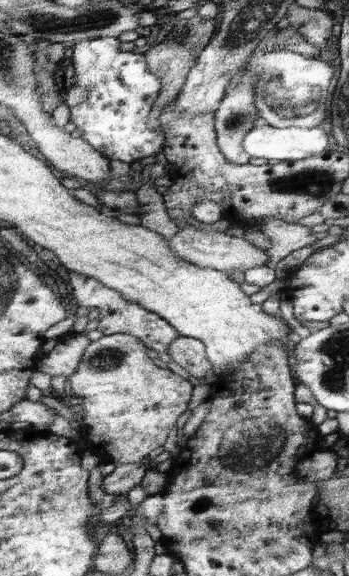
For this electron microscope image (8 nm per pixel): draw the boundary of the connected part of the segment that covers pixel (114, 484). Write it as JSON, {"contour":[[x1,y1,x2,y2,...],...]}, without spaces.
{"contour":[[128,462,129,464,117,466,113,472,104,476,102,490,107,494,127,494,135,486,141,486,144,474,149,470,148,464,139,462]]}

